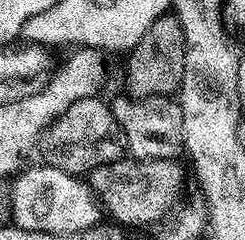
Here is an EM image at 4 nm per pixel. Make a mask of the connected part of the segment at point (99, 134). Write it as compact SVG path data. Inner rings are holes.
M94 96L92 98L84 98L83 100L75 100L75 104L71 104L71 108L67 108L67 112L63 112L63 116L59 116L53 121L48 128L37 139L36 149L41 150L40 161L46 166L54 166L68 174L77 174L86 170L92 171L94 168L104 167L110 162L122 161L123 155L126 153L125 137L119 128L119 124L113 115L112 105L108 101L104 102L104 97Z

